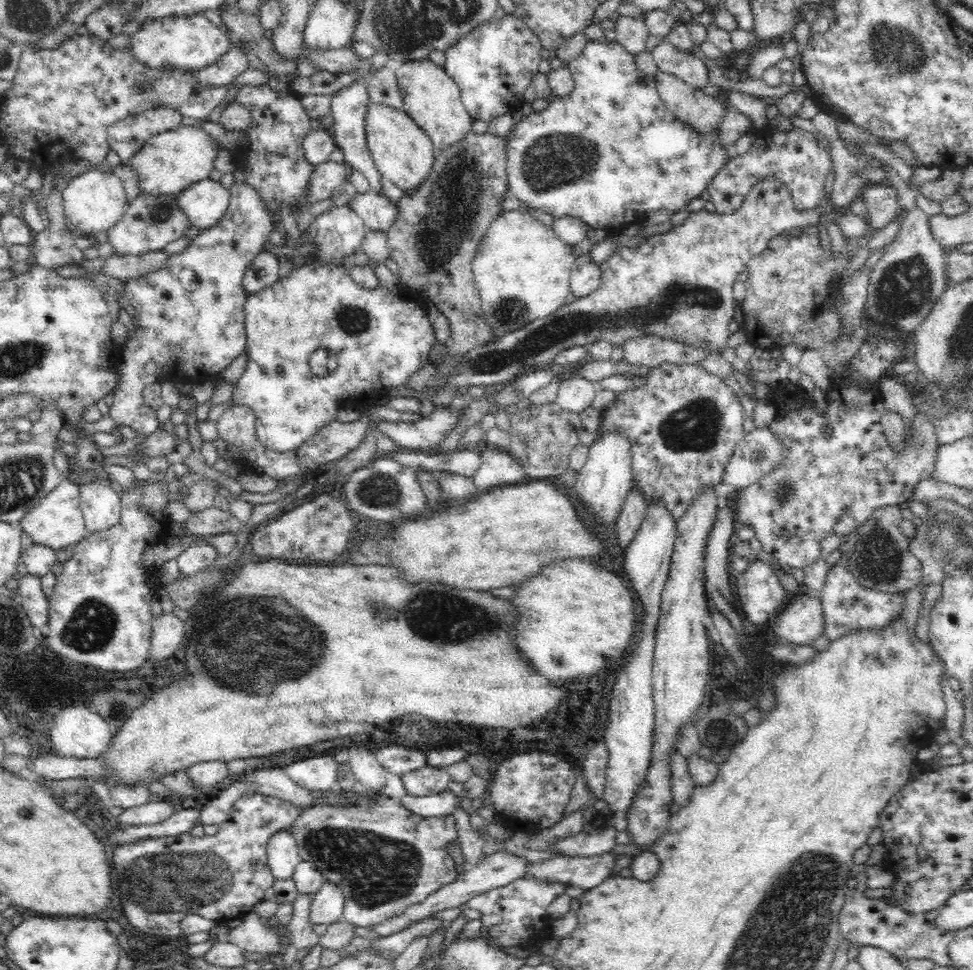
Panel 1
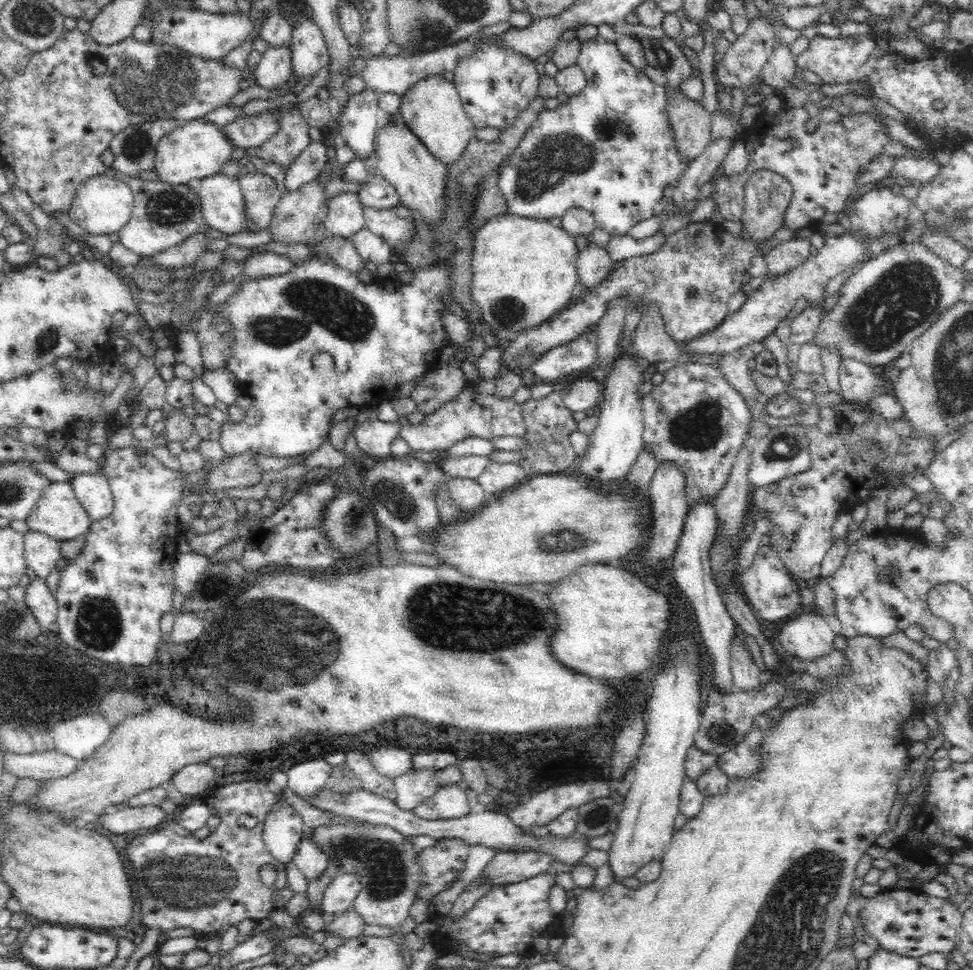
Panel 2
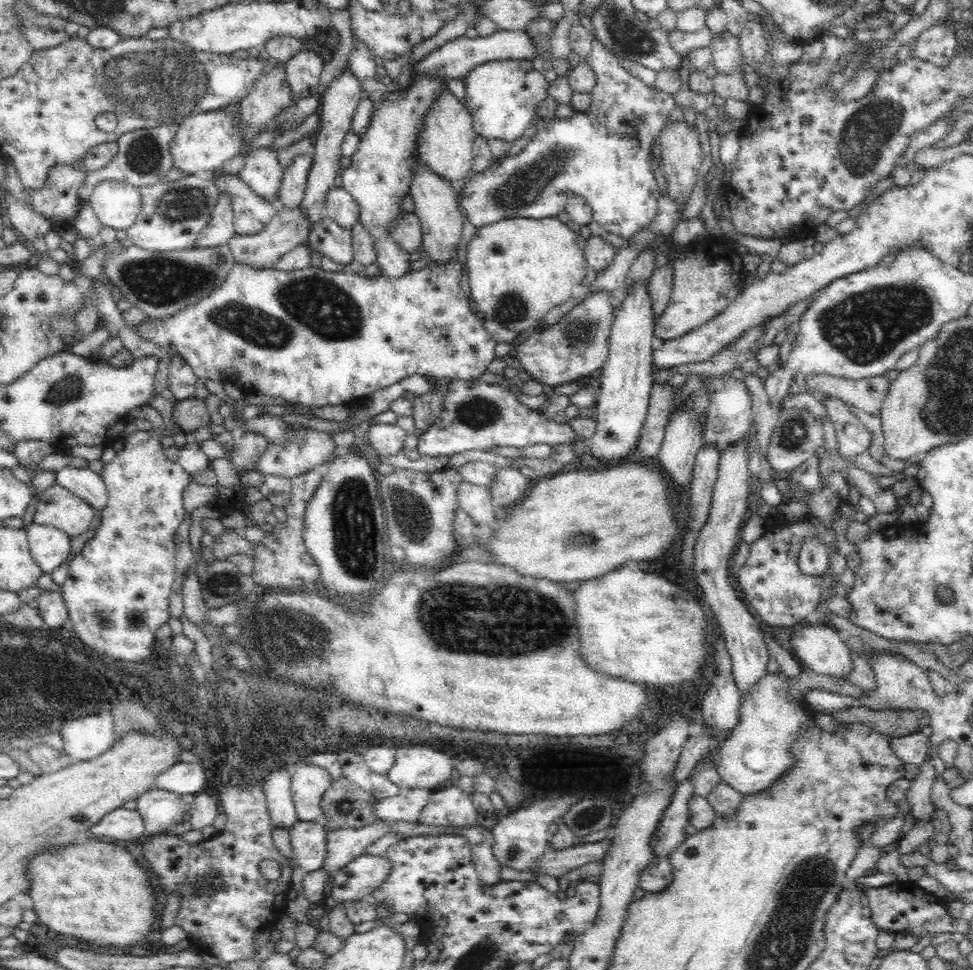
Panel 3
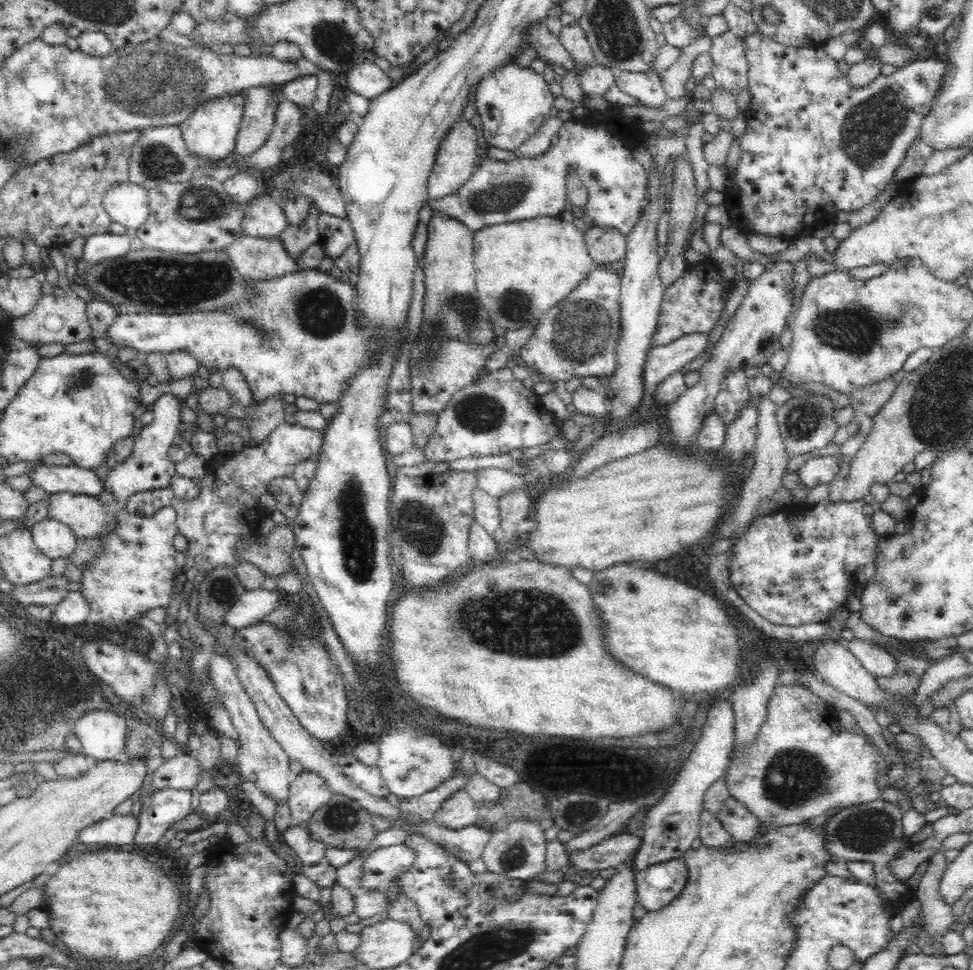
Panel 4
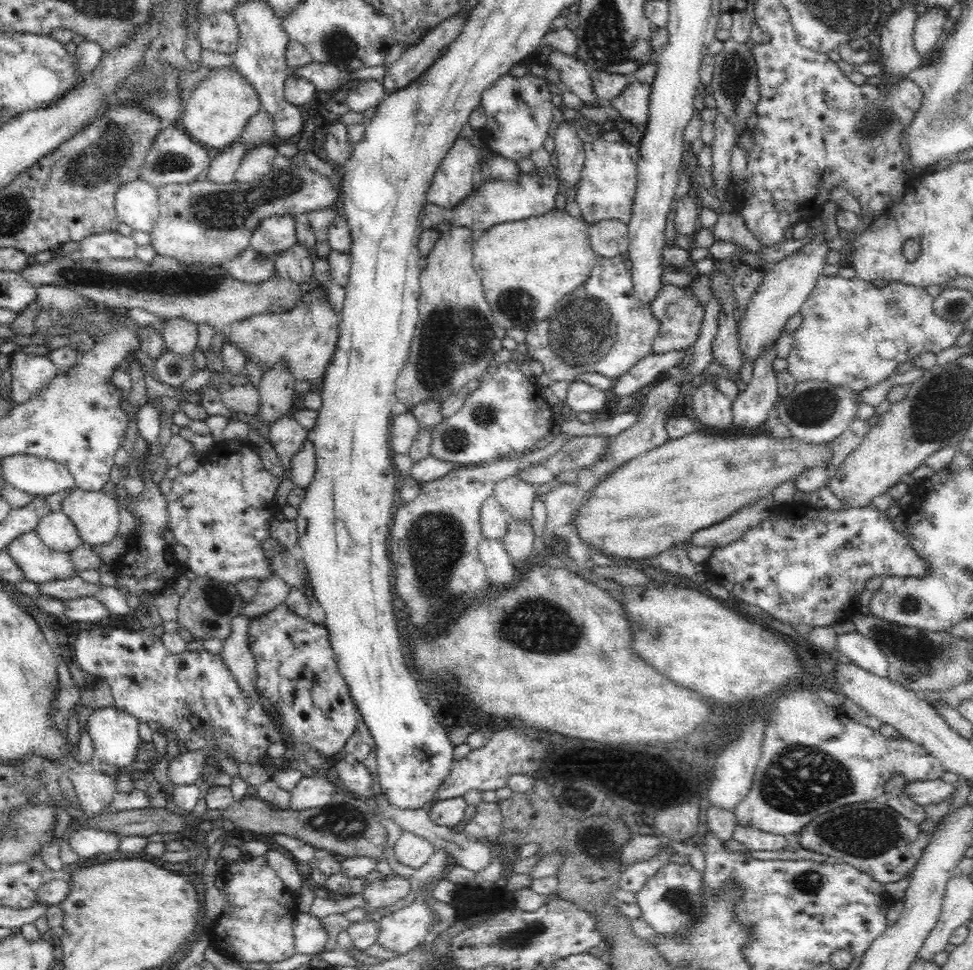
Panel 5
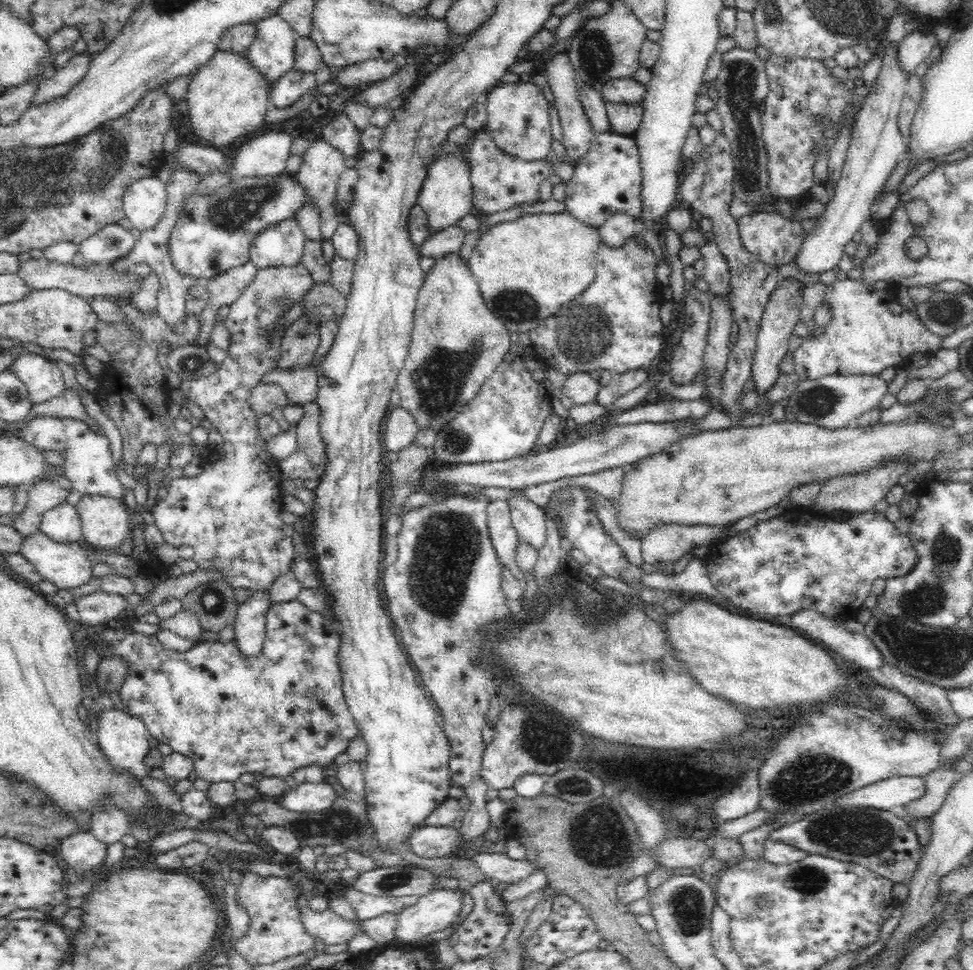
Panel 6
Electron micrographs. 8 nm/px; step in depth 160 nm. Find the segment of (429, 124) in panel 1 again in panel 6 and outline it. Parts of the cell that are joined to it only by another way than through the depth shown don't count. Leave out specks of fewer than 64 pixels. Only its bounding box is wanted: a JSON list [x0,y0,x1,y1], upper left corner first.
[416,155,472,236]

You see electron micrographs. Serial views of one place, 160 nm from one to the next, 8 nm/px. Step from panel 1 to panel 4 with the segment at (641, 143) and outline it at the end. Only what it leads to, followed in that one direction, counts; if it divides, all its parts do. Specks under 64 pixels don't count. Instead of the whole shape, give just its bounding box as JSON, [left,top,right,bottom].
[428,120,646,237]

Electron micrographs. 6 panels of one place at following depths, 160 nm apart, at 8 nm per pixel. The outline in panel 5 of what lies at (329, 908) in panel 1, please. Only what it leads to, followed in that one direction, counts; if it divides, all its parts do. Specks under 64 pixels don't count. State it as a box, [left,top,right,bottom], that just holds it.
[393,832,436,869]

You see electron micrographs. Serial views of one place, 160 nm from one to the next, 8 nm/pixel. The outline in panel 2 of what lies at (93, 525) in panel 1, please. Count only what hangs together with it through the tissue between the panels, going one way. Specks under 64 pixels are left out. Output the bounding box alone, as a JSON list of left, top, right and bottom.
[70,473,113,521]

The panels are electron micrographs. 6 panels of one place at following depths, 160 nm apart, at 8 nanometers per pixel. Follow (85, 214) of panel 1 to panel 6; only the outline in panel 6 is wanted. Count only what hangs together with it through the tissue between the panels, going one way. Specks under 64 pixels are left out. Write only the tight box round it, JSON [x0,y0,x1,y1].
[124,174,167,233]

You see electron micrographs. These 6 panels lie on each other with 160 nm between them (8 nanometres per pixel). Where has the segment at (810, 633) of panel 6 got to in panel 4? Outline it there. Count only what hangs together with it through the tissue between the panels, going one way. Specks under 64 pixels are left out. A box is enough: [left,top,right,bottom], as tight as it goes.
[844,637,896,676]

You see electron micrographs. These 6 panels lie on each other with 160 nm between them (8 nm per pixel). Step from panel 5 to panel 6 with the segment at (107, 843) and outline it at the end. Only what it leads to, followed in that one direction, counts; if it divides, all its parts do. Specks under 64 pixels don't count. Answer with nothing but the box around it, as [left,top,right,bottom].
[58,831,107,876]

